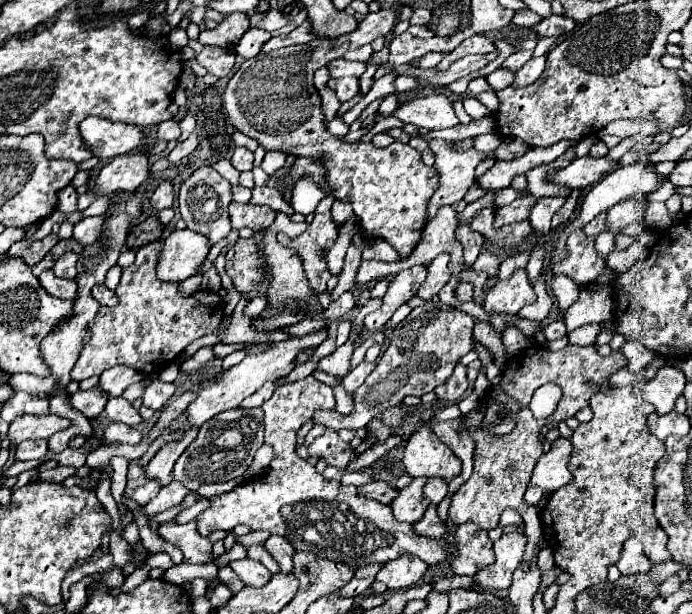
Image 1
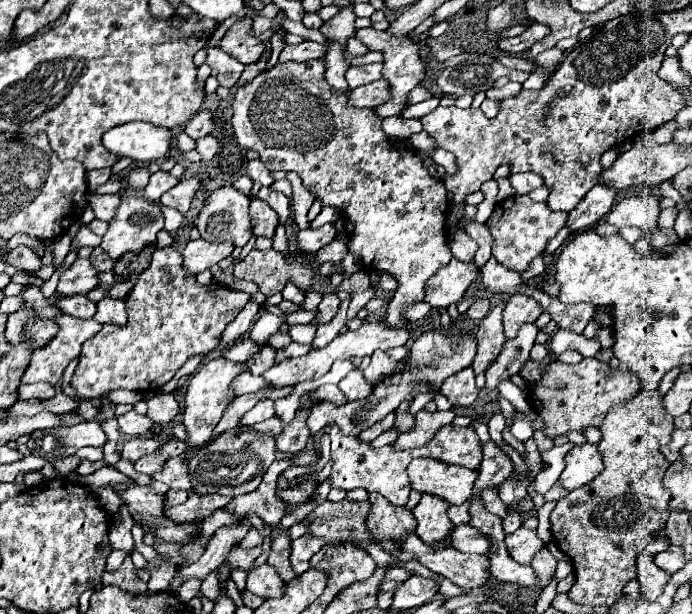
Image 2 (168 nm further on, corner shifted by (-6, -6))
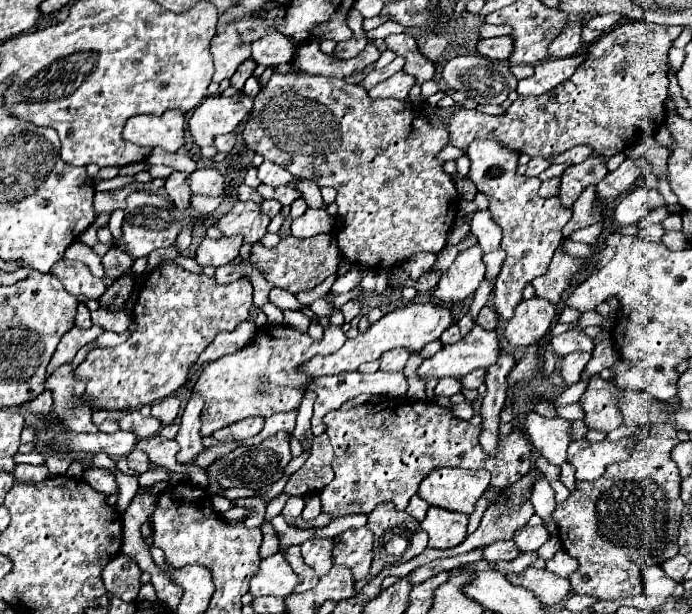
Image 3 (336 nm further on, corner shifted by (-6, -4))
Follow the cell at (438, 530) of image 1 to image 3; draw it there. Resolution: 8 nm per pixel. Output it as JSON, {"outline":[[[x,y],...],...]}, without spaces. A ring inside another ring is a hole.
{"outline":[[[512,540],[490,544],[490,546],[486,546],[486,550],[484,550],[484,558],[486,558],[488,562],[500,562],[500,560],[510,562],[510,560],[518,558],[520,554],[522,554],[522,552],[518,550],[518,546],[514,546]]]}

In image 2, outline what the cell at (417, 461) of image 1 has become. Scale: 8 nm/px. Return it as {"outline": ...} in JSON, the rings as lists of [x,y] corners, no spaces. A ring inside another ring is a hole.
{"outline":[[[418,458],[408,466],[410,484],[418,492],[430,492],[444,498],[448,504],[462,504],[470,498],[478,472],[442,460]]]}

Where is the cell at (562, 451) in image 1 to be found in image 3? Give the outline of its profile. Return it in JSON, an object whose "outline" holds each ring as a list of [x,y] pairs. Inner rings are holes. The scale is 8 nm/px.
{"outline":[[[634,436],[622,440],[574,440],[568,448],[568,462],[576,468],[576,480],[596,480],[606,466],[614,462],[622,462],[630,456],[630,448],[634,446]]]}

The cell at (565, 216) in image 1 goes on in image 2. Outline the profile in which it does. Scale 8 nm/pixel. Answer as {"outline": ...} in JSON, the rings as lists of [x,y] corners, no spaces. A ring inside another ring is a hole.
{"outline":[[[596,184],[596,186],[584,196],[584,200],[578,202],[576,208],[568,212],[566,226],[568,226],[572,232],[590,228],[590,226],[596,224],[606,212],[610,212],[610,208],[612,208],[612,204],[614,204],[614,198],[616,198],[616,190]]]}

